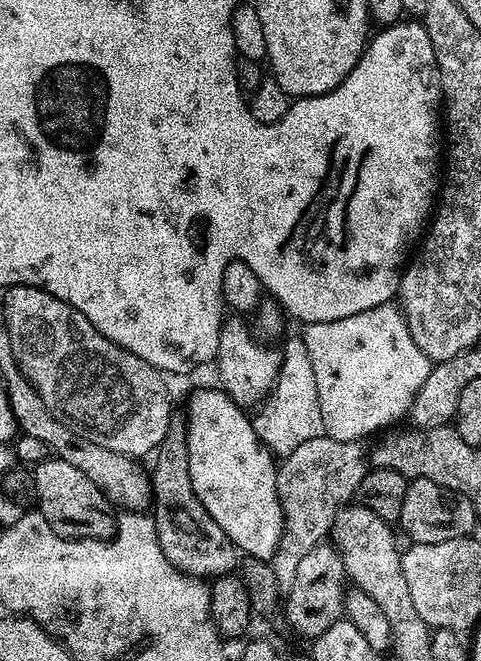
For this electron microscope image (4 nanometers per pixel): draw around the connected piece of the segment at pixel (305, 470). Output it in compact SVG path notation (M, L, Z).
M323 435L302 442L302 446L279 461L276 485L284 515L284 529L270 565L281 593L286 594L290 590L304 555L331 533L336 515L359 493L362 478L370 471L370 456L366 448L364 452L364 446L358 440L338 442Z

